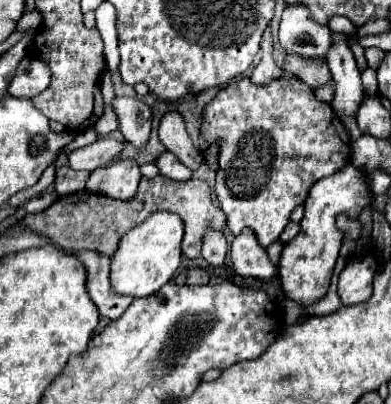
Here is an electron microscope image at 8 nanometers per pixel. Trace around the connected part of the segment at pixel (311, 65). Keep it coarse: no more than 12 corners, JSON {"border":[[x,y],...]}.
{"border":[[289,56],[283,68],[311,88],[331,80],[323,58]]}

